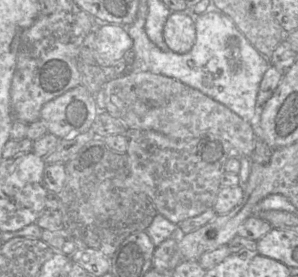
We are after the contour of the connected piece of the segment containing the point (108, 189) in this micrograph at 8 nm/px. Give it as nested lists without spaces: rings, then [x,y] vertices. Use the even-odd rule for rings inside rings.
[[[128,129],[125,133],[128,139],[126,153],[117,153],[110,149],[103,138],[94,138],[86,143],[79,152],[67,163],[65,163],[66,180],[63,189],[58,193],[60,198],[59,211],[62,214],[63,228],[74,240],[77,249],[92,248],[102,252],[106,257],[112,258],[120,244],[131,234],[145,231],[152,223],[154,217],[159,213],[174,224],[196,217],[207,209],[213,208],[221,189],[220,179],[226,172],[225,164],[229,158],[240,158],[240,154],[227,140],[217,135],[204,135],[188,140],[170,138],[153,130]]]

